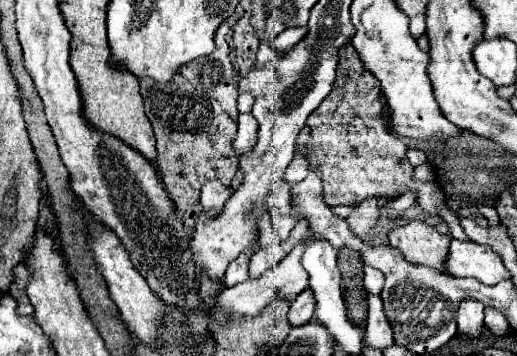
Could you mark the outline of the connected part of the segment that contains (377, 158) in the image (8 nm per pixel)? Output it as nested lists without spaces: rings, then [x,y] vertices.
[[[352,44],[338,50],[338,68],[334,90],[324,102],[310,114],[308,126],[312,128],[310,166],[318,166],[324,182],[324,198],[328,206],[360,204],[368,196],[392,196],[402,190],[418,192],[418,204],[432,216],[438,216],[438,208],[446,204],[444,192],[438,184],[412,182],[412,166],[406,160],[408,146],[404,140],[388,130],[384,118],[384,104],[380,100],[382,86],[370,70],[364,68],[360,54]]]

